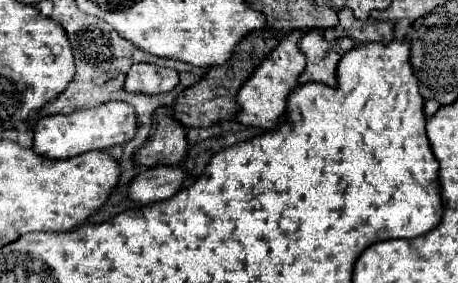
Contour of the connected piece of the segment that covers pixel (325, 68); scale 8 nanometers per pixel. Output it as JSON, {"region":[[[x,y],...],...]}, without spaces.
{"region":[[[309,29],[299,39],[299,49],[307,59],[303,73],[299,75],[299,83],[319,81],[325,85],[335,85],[335,67],[345,51],[355,47],[353,39],[339,37],[335,41],[325,41],[319,29]]]}

